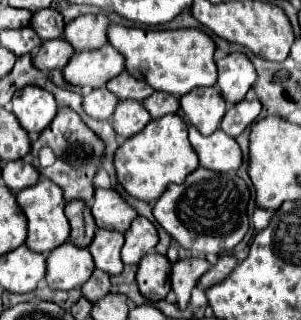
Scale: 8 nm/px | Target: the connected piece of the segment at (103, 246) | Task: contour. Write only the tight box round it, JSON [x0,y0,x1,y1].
[88,229,124,275]

